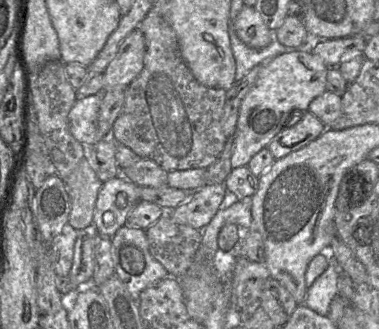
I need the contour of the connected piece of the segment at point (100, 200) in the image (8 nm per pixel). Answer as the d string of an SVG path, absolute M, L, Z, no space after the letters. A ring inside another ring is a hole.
M121 175L103 183L97 197L93 217L93 227L96 230L96 233L99 236L111 239L120 228L126 226L129 214L140 201L139 186L125 179ZM120 193L126 195L126 205L124 208L120 208L116 204L117 196Z

